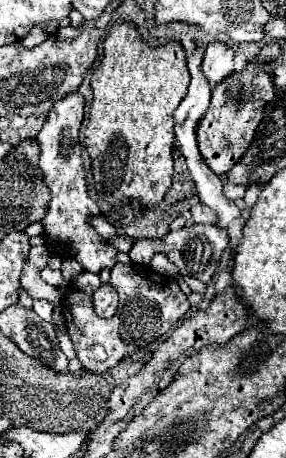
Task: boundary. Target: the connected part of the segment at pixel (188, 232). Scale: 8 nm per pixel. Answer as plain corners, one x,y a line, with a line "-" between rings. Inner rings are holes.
194,224
194,226
184,226
182,230
170,232
166,238
134,242
134,246
130,250
130,258
134,260
135,265
144,267
150,265
149,262
154,252
162,252
180,270
182,276
192,276
192,278
198,278
208,284
220,264
220,256
226,246
228,246
228,234
224,230
218,230
214,224
212,226

